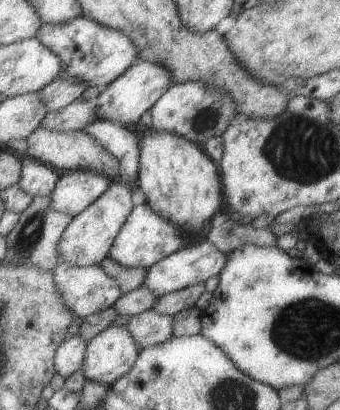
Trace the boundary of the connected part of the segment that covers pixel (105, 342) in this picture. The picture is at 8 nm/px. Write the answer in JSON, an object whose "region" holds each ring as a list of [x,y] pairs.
{"region":[[[108,326],[86,343],[83,375],[110,386],[129,373],[140,351],[125,326]]]}

